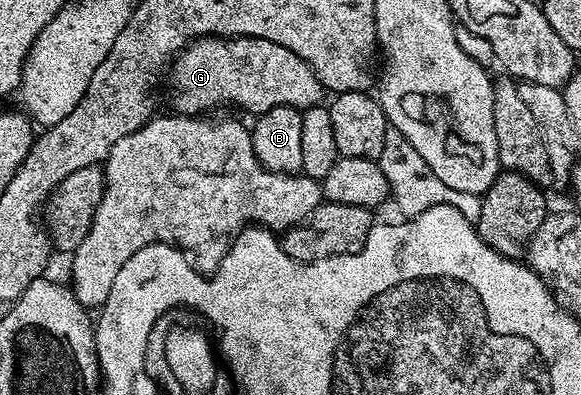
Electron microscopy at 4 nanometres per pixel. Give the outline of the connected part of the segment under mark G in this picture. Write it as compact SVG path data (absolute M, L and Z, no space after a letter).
M206 35L192 40L174 58L167 79L173 82L173 91L177 94L173 99L177 106L174 108L182 115L200 116L207 107L234 103L256 117L276 107L320 107L327 99L315 69L299 53L291 53L291 49L275 45L275 41L242 35Z

